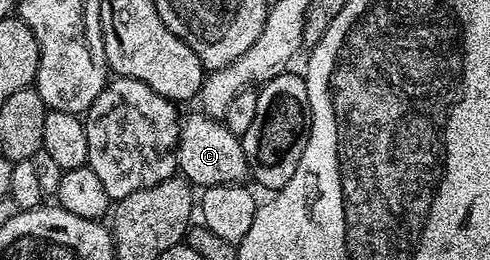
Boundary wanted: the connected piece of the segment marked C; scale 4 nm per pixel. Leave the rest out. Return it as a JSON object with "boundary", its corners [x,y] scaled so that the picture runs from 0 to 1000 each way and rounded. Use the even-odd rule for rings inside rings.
{"boundary":[[[398,438],[386,458],[382,446],[367,477],[367,554],[359,577],[365,669],[408,727],[471,704],[496,708],[510,662],[492,523],[469,512],[447,454]]]}

